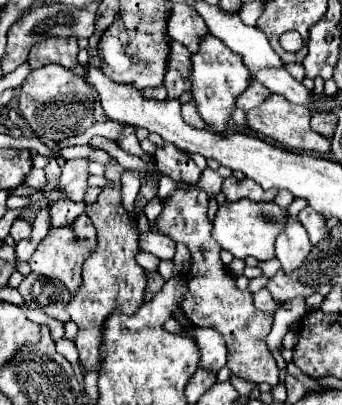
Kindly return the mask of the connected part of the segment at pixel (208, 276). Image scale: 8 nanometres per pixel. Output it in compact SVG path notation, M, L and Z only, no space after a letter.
M189 186L187 192L173 192L165 200L163 214L155 222L155 228L169 234L175 242L187 244L193 256L191 270L187 274L187 296L181 302L181 308L187 316L187 320L197 328L215 328L227 346L227 366L229 370L253 384L279 384L279 368L275 364L275 358L271 356L265 338L271 330L273 318L263 314L255 308L253 296L247 292L241 292L235 286L235 278L225 270L225 264L219 258L221 246L211 236L211 224L207 220L207 194L197 190L195 186Z

